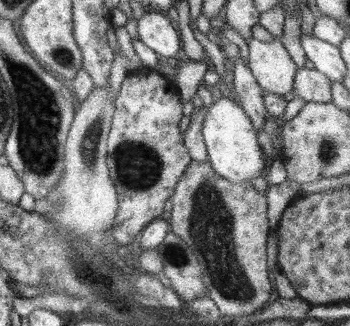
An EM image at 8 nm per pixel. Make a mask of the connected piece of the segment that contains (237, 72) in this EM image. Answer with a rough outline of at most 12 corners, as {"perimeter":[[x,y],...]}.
{"perimeter":[[236,59],[234,89],[258,134],[267,122],[263,90],[249,65]]}

